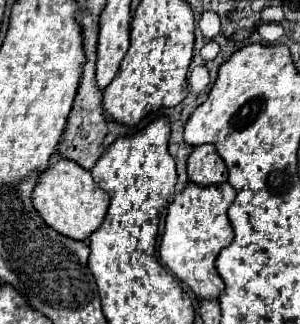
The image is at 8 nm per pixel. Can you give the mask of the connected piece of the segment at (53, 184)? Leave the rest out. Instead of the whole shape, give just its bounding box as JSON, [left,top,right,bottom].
[32,158,110,240]

